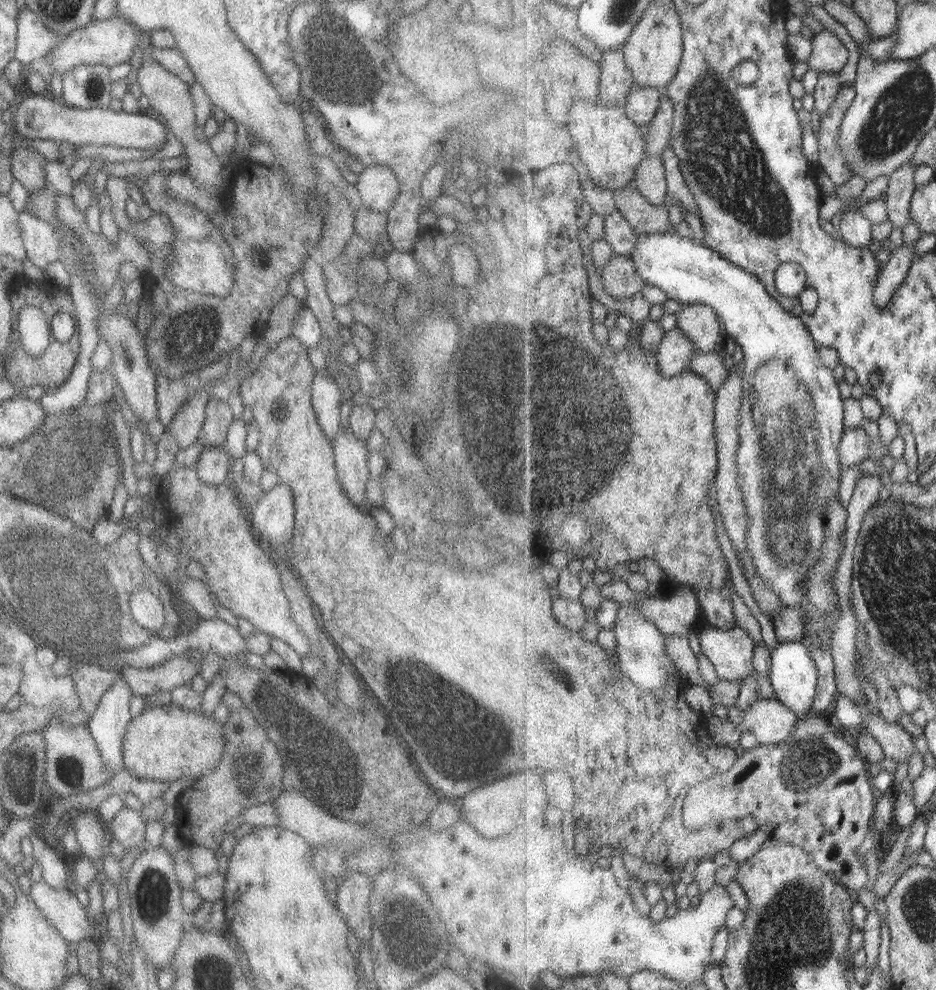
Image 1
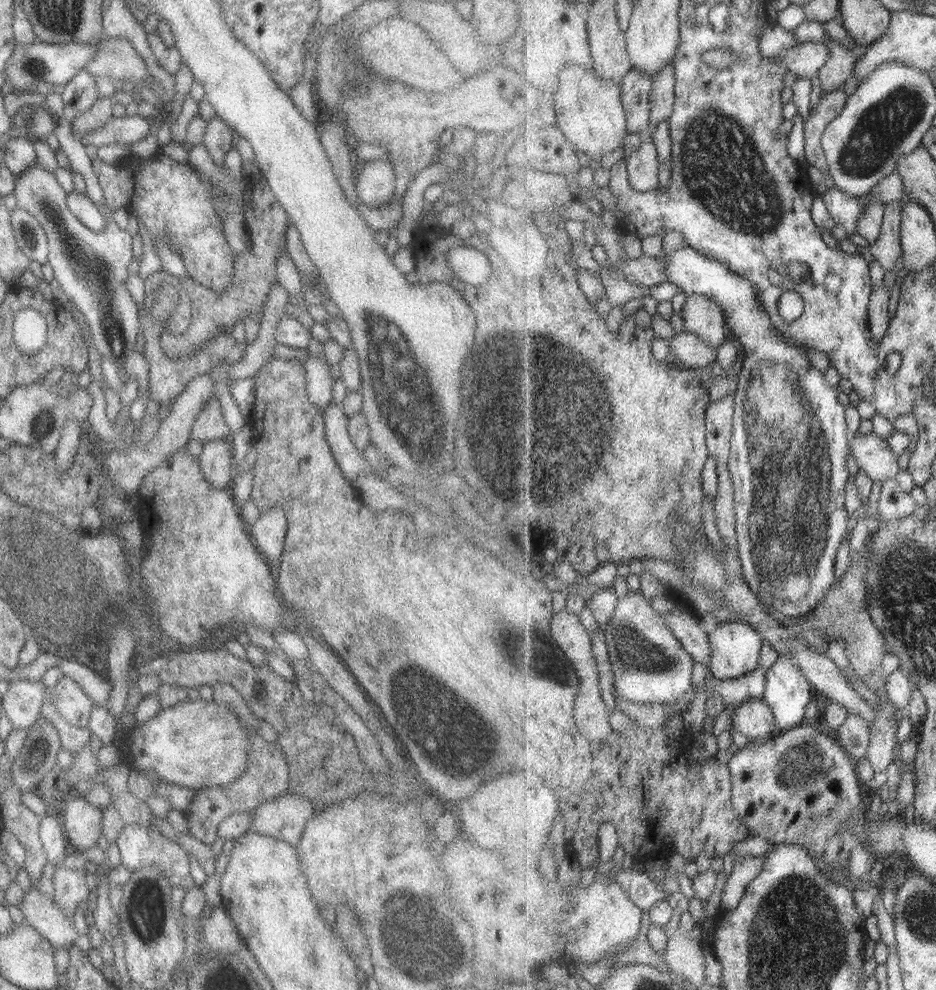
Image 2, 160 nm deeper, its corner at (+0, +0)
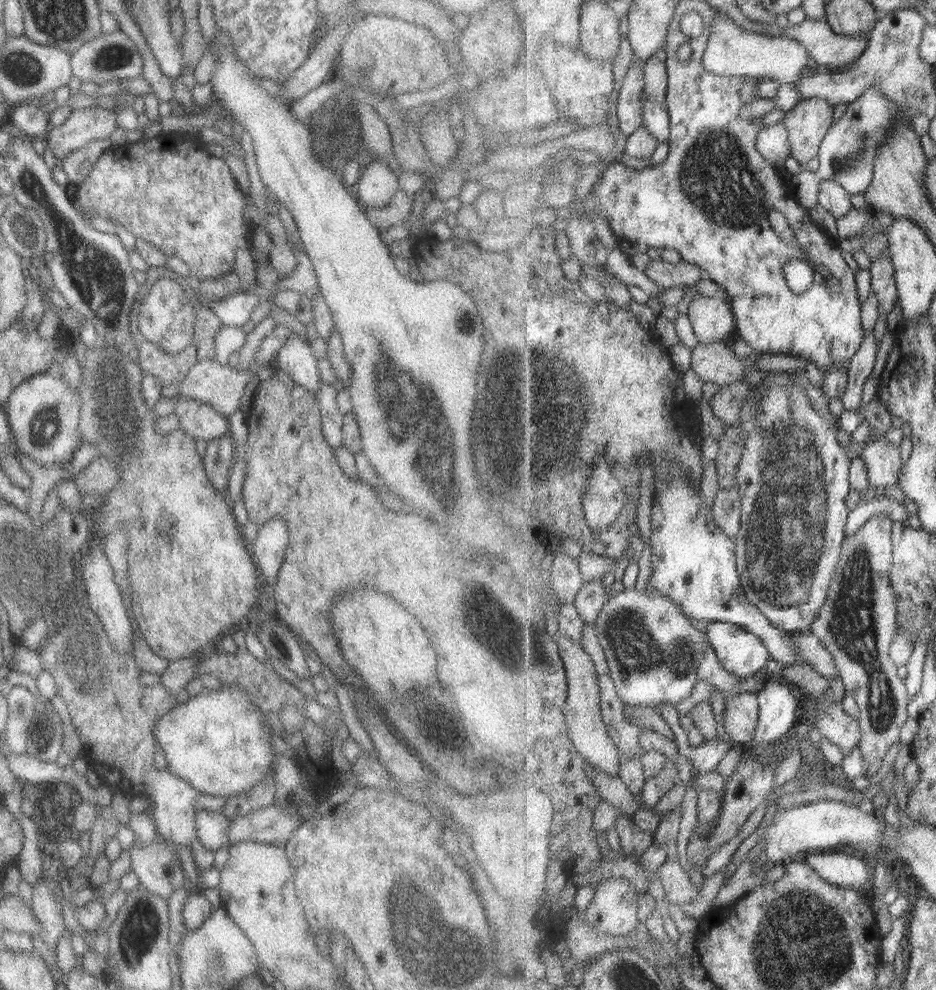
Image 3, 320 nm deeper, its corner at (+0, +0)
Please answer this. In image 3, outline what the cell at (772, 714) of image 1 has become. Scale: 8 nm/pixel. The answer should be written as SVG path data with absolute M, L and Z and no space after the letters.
M741 691L725 697L722 720L732 745L748 745L750 740L755 738L759 716L758 693Z

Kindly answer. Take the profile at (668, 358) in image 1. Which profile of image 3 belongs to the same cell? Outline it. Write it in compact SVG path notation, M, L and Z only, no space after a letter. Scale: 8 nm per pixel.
M724 341L700 342L691 351L691 368L703 382L715 382L720 387L747 380L747 369L755 366L753 357L740 357Z

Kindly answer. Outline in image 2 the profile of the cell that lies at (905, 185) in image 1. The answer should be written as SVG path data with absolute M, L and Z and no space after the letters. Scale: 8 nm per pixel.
M901 199L887 203L881 237L867 248L885 270L897 270L897 260L902 257Z

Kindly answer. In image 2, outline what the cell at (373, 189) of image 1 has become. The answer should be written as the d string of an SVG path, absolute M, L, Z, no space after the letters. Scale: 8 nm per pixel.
M382 157L365 163L360 170L354 184L358 202L371 208L383 208L396 195L396 170Z

